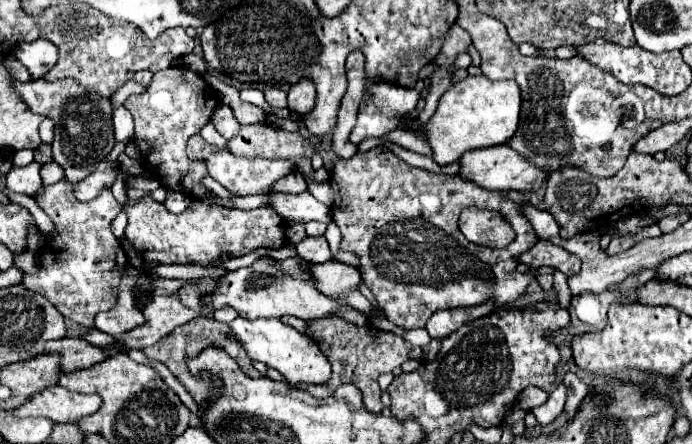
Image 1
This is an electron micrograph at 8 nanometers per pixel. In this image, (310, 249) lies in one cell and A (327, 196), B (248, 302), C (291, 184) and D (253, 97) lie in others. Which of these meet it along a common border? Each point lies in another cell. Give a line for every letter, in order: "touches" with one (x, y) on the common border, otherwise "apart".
A: apart
B: touches (304, 259)
C: apart
D: apart

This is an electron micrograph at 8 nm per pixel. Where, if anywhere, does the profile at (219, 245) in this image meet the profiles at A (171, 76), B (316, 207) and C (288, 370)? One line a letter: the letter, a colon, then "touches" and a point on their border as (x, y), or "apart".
A: touches (203, 201)
B: touches (277, 213)
C: apart

